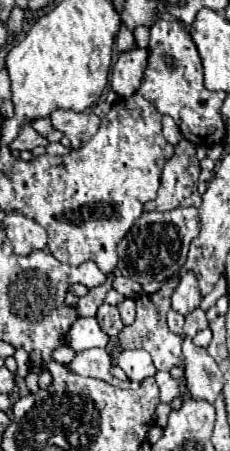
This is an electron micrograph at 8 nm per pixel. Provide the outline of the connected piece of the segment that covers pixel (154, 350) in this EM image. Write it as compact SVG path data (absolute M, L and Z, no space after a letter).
M171 277L161 285L159 291L155 291L151 295L141 295L137 299L137 317L135 317L135 321L131 325L123 327L123 331L119 333L121 347L129 347L129 349L145 347L145 351L151 355L151 359L153 359L153 363L159 371L169 371L175 365L183 367L183 355L181 355L183 339L169 331L167 319L165 319L167 311L169 311L169 305L171 305L171 293L175 291L177 281L179 281L179 277Z

